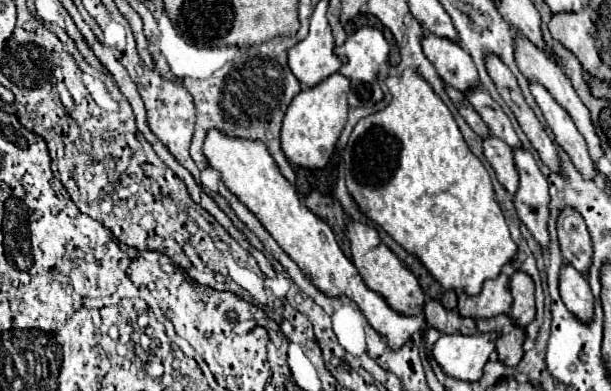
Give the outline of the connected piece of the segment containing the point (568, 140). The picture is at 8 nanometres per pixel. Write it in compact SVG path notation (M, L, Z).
M531 81L529 89L531 89L531 95L535 97L539 109L543 111L543 117L545 117L549 129L553 131L555 141L567 151L567 155L573 159L575 167L583 173L583 177L593 179L595 167L593 167L593 161L589 157L587 143L583 141L583 135L577 131L569 113L551 97L551 93L543 85Z

